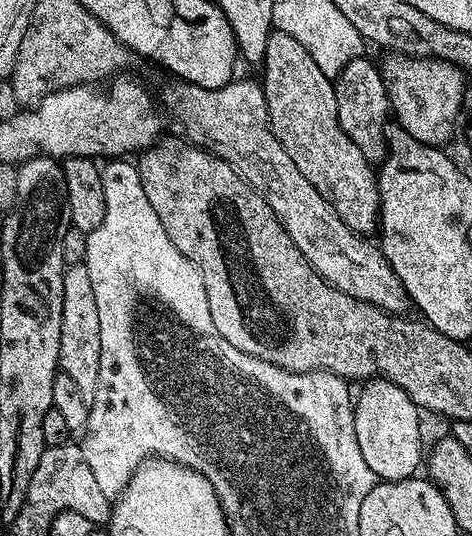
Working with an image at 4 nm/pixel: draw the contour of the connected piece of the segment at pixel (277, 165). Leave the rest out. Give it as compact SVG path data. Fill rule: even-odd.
M173 79L170 82L170 85L162 91L161 97L159 93L159 101L163 109L163 104L165 104L164 112L167 117L167 112L169 112L170 119L177 124L177 129L181 132L178 134L189 144L197 146L198 149L205 149L209 153L214 153L219 159L223 159L256 193L263 195L271 211L275 211L275 215L283 223L287 235L291 235L295 247L299 247L307 263L311 263L313 270L328 285L333 285L339 291L360 301L369 301L390 315L404 314L405 308L410 308L411 302L405 293L403 283L399 283L399 275L391 271L391 263L387 263L380 244L373 242L372 245L369 242L372 240L351 231L351 227L347 227L347 223L343 223L343 219L335 215L335 211L325 202L323 195L319 195L319 191L315 191L315 187L307 183L299 167L295 167L291 155L287 155L283 143L275 139L273 130L269 127L265 90L258 82L256 85L253 81L234 79L222 89L204 89L180 79Z

